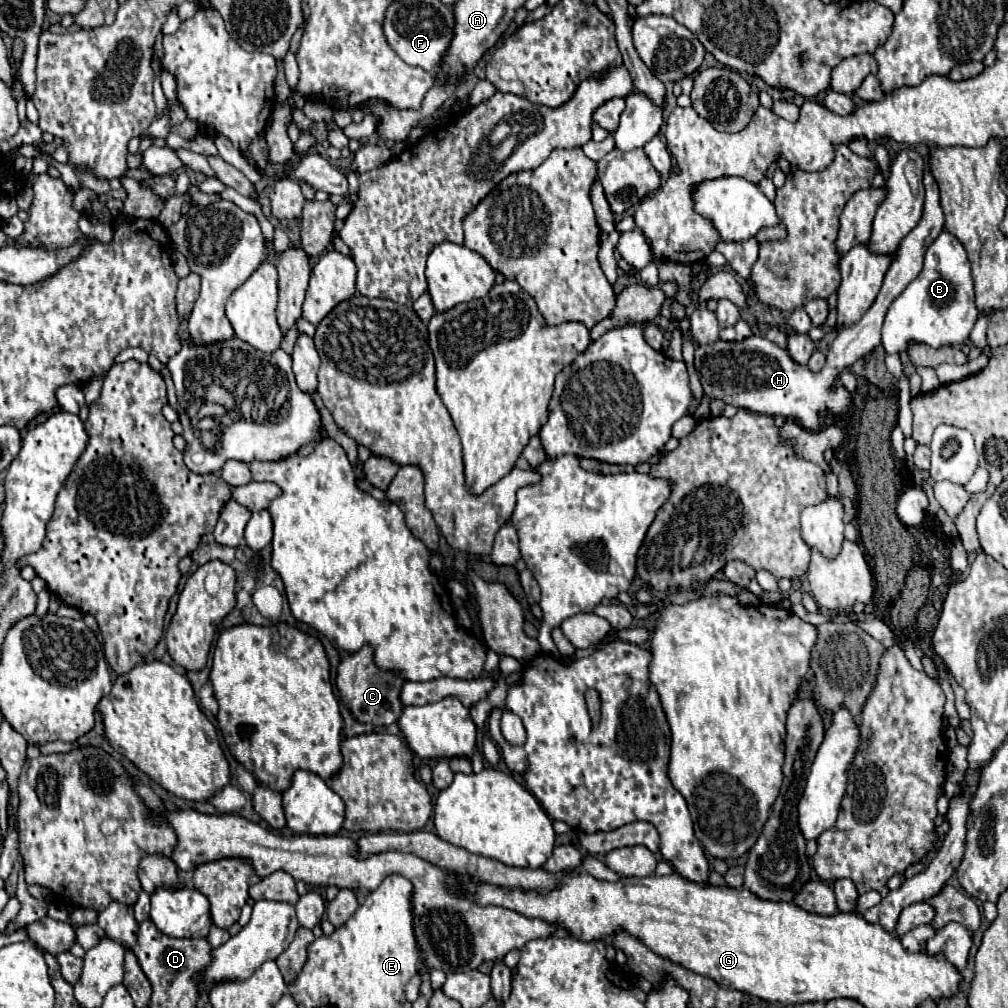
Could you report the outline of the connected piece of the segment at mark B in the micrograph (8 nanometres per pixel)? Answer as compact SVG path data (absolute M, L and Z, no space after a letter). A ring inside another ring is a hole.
M942 231L936 241L928 247L924 257L924 269L920 275L892 301L888 307L884 325L882 325L882 347L886 353L904 353L914 343L930 345L932 349L940 349L946 345L962 345L966 343L980 311L974 301L974 285L972 285L972 273L970 273L970 261L966 255L966 249L962 243L948 231Z

